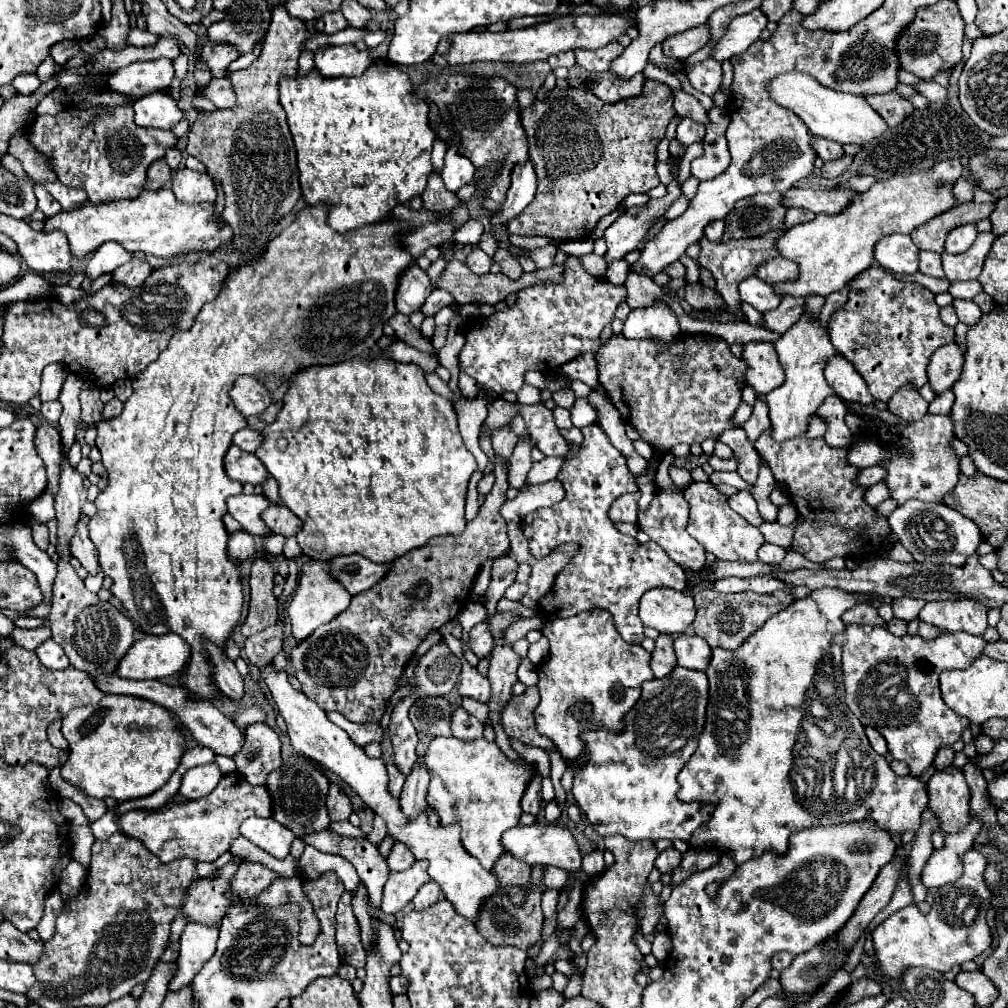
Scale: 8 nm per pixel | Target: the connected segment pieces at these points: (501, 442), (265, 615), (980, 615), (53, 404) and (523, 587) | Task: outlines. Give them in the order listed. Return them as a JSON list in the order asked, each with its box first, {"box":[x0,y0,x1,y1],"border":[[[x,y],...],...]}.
[{"box":[492,427,518,467],"border":[[[504,427],[492,435],[492,447],[494,447],[496,455],[504,461],[506,467],[510,465],[510,455],[512,455],[516,441],[518,441],[518,437],[510,431],[510,427]]]},{"box":[240,561,278,637],"border":[[[256,561],[252,563],[250,571],[250,611],[248,617],[240,629],[244,637],[250,637],[268,625],[274,625],[278,619],[278,603],[272,593],[274,569],[268,565],[268,561]]]},{"box":[920,599,988,635],"border":[[[972,599],[932,601],[920,611],[920,619],[926,623],[944,627],[948,633],[966,631],[970,635],[982,635],[986,631],[986,615],[988,607]]]},{"box":[40,401,62,423],"border":[[[48,401],[48,403],[42,403],[42,409],[40,409],[40,413],[42,413],[42,417],[46,419],[46,421],[50,421],[50,423],[58,423],[58,419],[60,419],[60,415],[62,415],[62,405],[58,403],[58,401]]]},{"box":[504,583,528,601],"border":[[[512,583],[512,585],[506,589],[504,597],[506,597],[506,599],[512,599],[512,601],[520,601],[526,593],[528,593],[528,585],[526,585],[526,583]]]}]

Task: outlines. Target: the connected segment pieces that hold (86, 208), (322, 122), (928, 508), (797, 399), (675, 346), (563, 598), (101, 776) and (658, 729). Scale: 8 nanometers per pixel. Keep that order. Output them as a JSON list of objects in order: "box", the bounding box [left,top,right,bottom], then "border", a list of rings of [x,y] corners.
[{"box":[44,189,232,259],"border":[[[170,189],[142,191],[136,199],[110,201],[104,205],[80,205],[72,211],[62,211],[46,219],[44,231],[62,231],[70,241],[72,255],[82,259],[90,251],[96,251],[106,241],[118,241],[126,251],[152,253],[156,257],[180,255],[186,251],[214,251],[222,245],[232,243],[232,229],[220,225],[220,215],[214,213],[216,205],[184,205],[176,201]]]},{"box":[280,59,434,233],"border":[[[384,59],[384,61],[376,61],[374,65],[370,65],[360,77],[334,77],[334,79],[326,79],[320,75],[318,69],[312,69],[310,73],[306,73],[304,77],[296,75],[296,77],[284,77],[280,81],[280,103],[286,111],[286,119],[290,125],[290,133],[296,145],[296,153],[298,153],[298,171],[300,171],[300,185],[302,185],[302,193],[308,205],[316,205],[320,201],[330,203],[330,215],[328,215],[328,225],[332,229],[336,229],[338,233],[346,233],[358,227],[364,227],[368,223],[376,223],[388,217],[390,209],[398,203],[408,203],[408,199],[412,195],[420,195],[426,187],[426,179],[432,171],[432,163],[430,163],[430,153],[432,153],[432,141],[434,141],[434,133],[430,129],[428,123],[428,105],[416,97],[414,85],[410,83],[410,77],[396,67],[392,61]]]},{"box":[888,499,982,565],"border":[[[918,499],[906,501],[888,517],[888,523],[900,537],[902,545],[920,563],[964,565],[964,561],[972,553],[976,553],[978,545],[982,543],[982,533],[978,525],[972,519],[964,517],[962,513],[946,507],[944,503],[924,503]]]},{"box":[766,315,836,441],"border":[[[802,315],[798,323],[794,323],[776,343],[776,351],[780,357],[780,365],[784,369],[784,383],[778,389],[772,389],[772,393],[766,395],[768,407],[770,407],[770,433],[774,441],[786,441],[792,437],[800,437],[808,431],[810,417],[816,415],[816,409],[824,403],[828,395],[832,395],[832,387],[824,379],[824,361],[832,355],[836,355],[836,349],[828,341],[826,329],[820,327],[818,319],[810,321],[808,315]]]},{"box":[596,333,746,463],"border":[[[612,333],[610,339],[604,341],[596,351],[596,363],[600,387],[606,389],[608,399],[620,411],[620,417],[632,425],[654,449],[658,463],[674,445],[700,445],[704,439],[718,439],[724,431],[738,427],[734,423],[734,413],[742,403],[742,387],[746,385],[746,361],[732,355],[728,341],[722,337],[712,335],[712,339],[708,339],[702,333],[682,333],[682,337],[676,337],[676,341],[672,341],[664,353],[660,353],[658,341],[628,341],[628,337],[622,333]]]},{"box":[522,425,686,645],"border":[[[588,425],[582,429],[582,435],[584,441],[580,455],[566,461],[558,473],[558,479],[564,483],[566,497],[554,507],[542,507],[528,513],[522,521],[524,535],[536,559],[546,557],[562,543],[572,541],[580,545],[580,553],[570,561],[570,565],[576,567],[576,581],[556,581],[546,597],[540,599],[540,611],[544,617],[546,611],[552,613],[552,617],[572,617],[580,611],[604,609],[614,617],[614,625],[624,641],[638,645],[644,639],[644,625],[638,617],[638,601],[642,593],[654,587],[684,591],[686,573],[660,549],[660,545],[640,545],[634,537],[626,537],[614,527],[608,519],[608,509],[612,501],[624,493],[638,491],[636,477],[628,469],[624,455],[610,445],[600,427]]]},{"box":[62,693,186,801],"border":[[[106,693],[98,705],[76,707],[62,719],[62,735],[70,743],[68,761],[62,765],[62,777],[96,799],[114,797],[116,801],[128,801],[152,795],[168,783],[186,753],[186,737],[180,723],[168,709],[152,701],[142,701],[142,697]]]},{"box":[572,665,714,841],"border":[[[680,665],[668,677],[652,679],[642,685],[640,701],[624,715],[624,729],[620,733],[612,729],[594,729],[584,733],[584,749],[580,757],[586,759],[584,765],[574,763],[574,787],[572,795],[576,805],[584,811],[598,835],[624,835],[630,841],[638,839],[682,839],[688,841],[692,833],[708,821],[714,805],[704,803],[684,803],[676,797],[678,781],[676,775],[686,765],[688,757],[696,751],[698,737],[706,723],[706,703],[708,703],[708,679],[704,671],[682,669]]]}]

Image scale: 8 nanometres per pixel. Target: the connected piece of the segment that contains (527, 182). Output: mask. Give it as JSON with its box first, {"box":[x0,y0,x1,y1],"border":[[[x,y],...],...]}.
{"box":[492,159,538,225],"border":[[[532,159],[522,161],[520,165],[516,165],[516,169],[512,169],[512,185],[506,193],[506,203],[492,217],[494,225],[508,223],[516,215],[520,215],[524,211],[524,207],[534,199],[534,193],[536,193],[536,187],[538,187],[534,169],[536,167],[532,165]]]}

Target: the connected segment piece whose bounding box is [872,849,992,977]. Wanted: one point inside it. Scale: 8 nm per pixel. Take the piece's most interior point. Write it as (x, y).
(955, 930)

